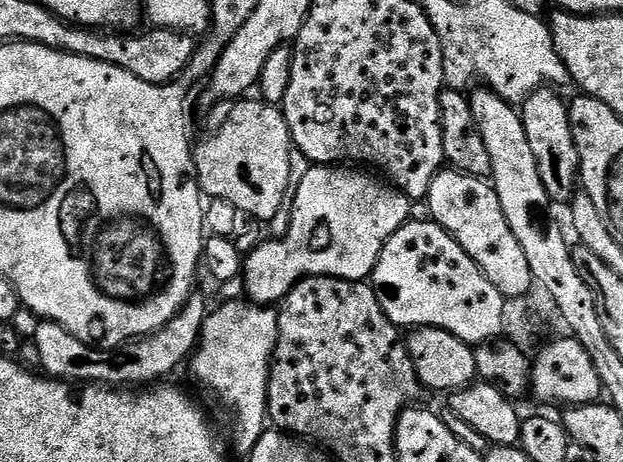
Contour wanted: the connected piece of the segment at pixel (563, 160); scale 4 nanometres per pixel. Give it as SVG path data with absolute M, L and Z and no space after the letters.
M551 87L540 88L533 92L520 108L525 134L535 154L541 181L553 203L567 205L571 203L578 190L581 160L572 138L569 105L562 100Z

